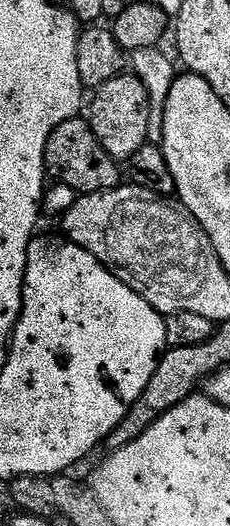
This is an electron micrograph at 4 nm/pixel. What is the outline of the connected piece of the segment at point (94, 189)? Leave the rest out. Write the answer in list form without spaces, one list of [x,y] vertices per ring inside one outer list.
[[[76,118],[61,122],[61,126],[57,126],[57,130],[53,130],[53,134],[45,146],[43,157],[47,167],[47,176],[54,183],[73,186],[73,190],[77,194],[92,196],[98,192],[108,192],[120,187],[120,165],[107,153],[105,146],[101,146],[101,142],[97,142],[91,125],[86,119]]]

